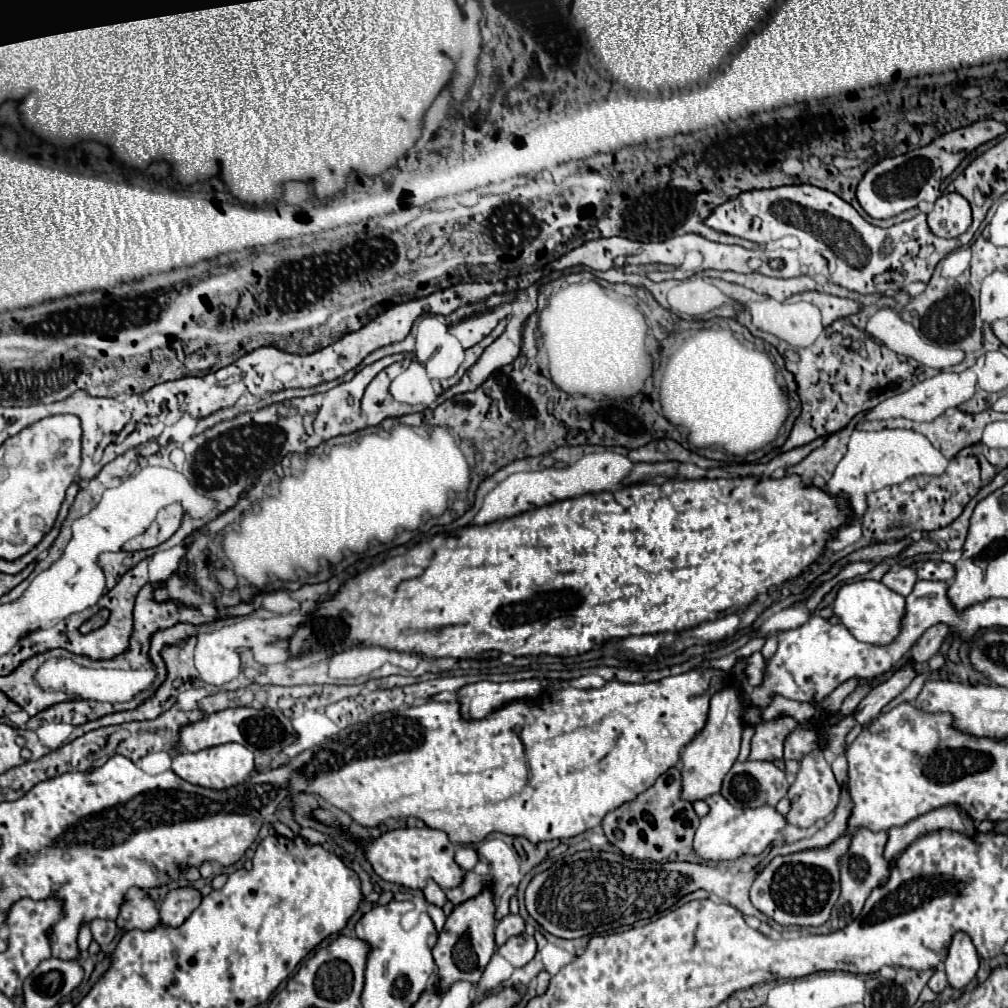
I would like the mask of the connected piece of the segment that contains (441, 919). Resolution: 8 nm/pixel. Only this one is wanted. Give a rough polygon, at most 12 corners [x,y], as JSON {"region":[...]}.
{"region":[[429,904],[427,914],[441,932],[445,914],[439,906]]}

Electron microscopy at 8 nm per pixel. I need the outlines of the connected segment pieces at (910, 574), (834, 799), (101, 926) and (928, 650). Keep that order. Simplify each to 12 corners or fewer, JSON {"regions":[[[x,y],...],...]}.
{"regions":[[[913,568],[885,572],[881,582],[907,596],[917,582]],[[815,748],[787,792],[791,826],[809,828],[839,802],[831,766]],[[91,920],[93,940],[101,948],[117,936],[113,920]],[[931,626],[909,650],[915,662],[937,654],[949,626]]]}

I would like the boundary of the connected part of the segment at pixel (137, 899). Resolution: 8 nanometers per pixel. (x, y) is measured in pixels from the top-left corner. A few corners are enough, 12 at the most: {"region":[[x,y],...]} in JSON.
{"region":[[131,888],[115,922],[119,930],[151,930],[159,910],[147,890]]}

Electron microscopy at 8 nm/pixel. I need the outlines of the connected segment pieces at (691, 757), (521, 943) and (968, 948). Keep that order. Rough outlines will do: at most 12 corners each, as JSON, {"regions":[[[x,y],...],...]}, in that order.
{"regions":[[[739,686],[711,696],[707,726],[683,748],[683,798],[721,790],[741,748]],[[519,934],[497,950],[515,968],[537,952],[533,936]],[[955,934],[945,972],[963,990],[975,978],[979,956],[969,936]]]}

